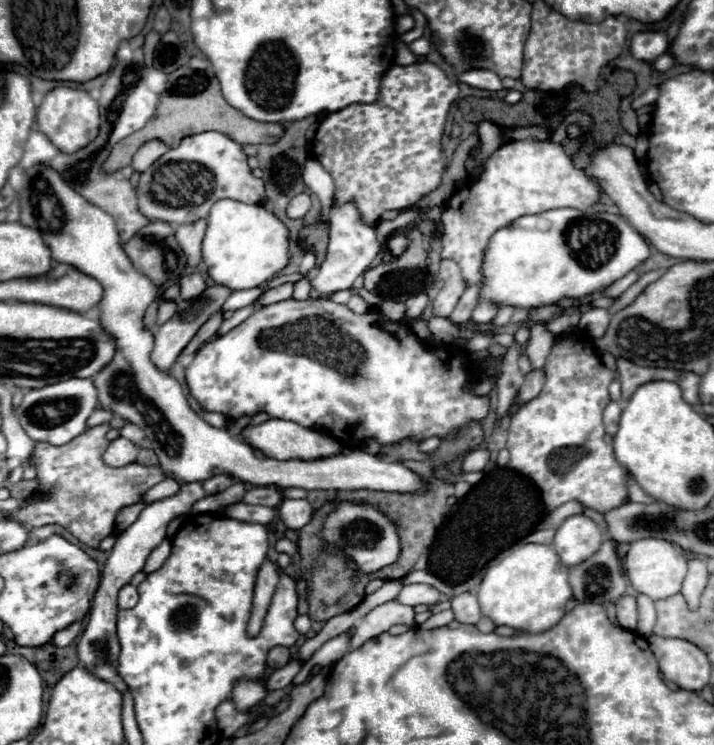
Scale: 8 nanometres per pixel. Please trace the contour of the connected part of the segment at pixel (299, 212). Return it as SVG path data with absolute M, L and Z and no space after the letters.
M294 197L294 199L288 203L288 207L286 207L286 215L288 215L290 219L302 219L302 217L308 213L310 205L312 205L310 197Z

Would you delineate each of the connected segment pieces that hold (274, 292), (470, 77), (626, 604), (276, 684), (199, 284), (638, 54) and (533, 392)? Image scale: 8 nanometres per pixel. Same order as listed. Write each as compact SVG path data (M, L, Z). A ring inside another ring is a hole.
M284 283L280 287L274 287L270 291L266 291L266 295L260 299L258 307L264 307L264 305L270 305L270 303L278 303L278 301L286 301L292 297L292 289L294 285L292 283Z
M470 69L464 73L460 73L458 80L478 89L488 91L499 91L503 89L501 78L488 69Z
M624 595L622 599L618 599L616 601L616 617L618 617L618 623L624 629L634 631L636 629L636 619L638 619L638 613L636 613L636 597Z
M292 661L292 663L288 663L286 667L280 667L280 669L276 669L274 673L270 673L270 675L264 679L266 691L272 693L272 691L276 691L276 689L288 687L290 681L292 681L292 677L300 671L300 667L302 667L300 661Z
M190 273L190 275L180 277L178 285L180 285L180 297L182 299L194 299L206 289L206 281L200 273Z
M642 31L634 33L630 51L640 61L652 61L668 49L668 35L666 31Z
M544 369L530 371L530 373L524 377L524 383L522 383L520 391L518 391L518 405L534 399L534 397L540 393L540 389L542 389L544 379L546 379L546 377L544 377Z

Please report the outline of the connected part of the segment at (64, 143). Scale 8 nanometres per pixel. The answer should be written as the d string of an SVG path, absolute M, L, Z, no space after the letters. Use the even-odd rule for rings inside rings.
M60 85L44 95L38 107L36 123L38 123L38 129L42 129L42 133L46 133L60 151L76 153L78 149L88 145L92 139L96 139L98 125L100 125L100 113L90 93L82 89L70 89L70 87Z

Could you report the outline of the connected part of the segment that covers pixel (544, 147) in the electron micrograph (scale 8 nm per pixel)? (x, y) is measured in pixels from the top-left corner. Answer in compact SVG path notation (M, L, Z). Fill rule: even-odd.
M508 141L492 155L480 159L482 145L478 143L468 159L466 171L472 179L466 187L454 191L442 211L442 259L452 259L462 269L466 285L480 281L480 263L488 237L500 227L510 225L522 215L534 215L558 207L588 209L600 201L598 183L582 169L576 169L570 155L554 141Z

